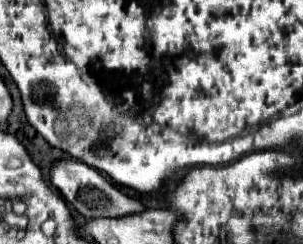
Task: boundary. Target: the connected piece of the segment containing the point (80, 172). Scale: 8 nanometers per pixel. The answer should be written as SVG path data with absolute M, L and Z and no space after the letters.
M73 158L55 160L49 168L49 180L65 196L65 200L69 204L73 204L75 210L85 218L99 218L99 216L119 218L119 216L127 216L127 214L135 214L135 212L143 210L141 202L125 196L107 178L103 178L95 168L91 168L79 160L73 160Z

